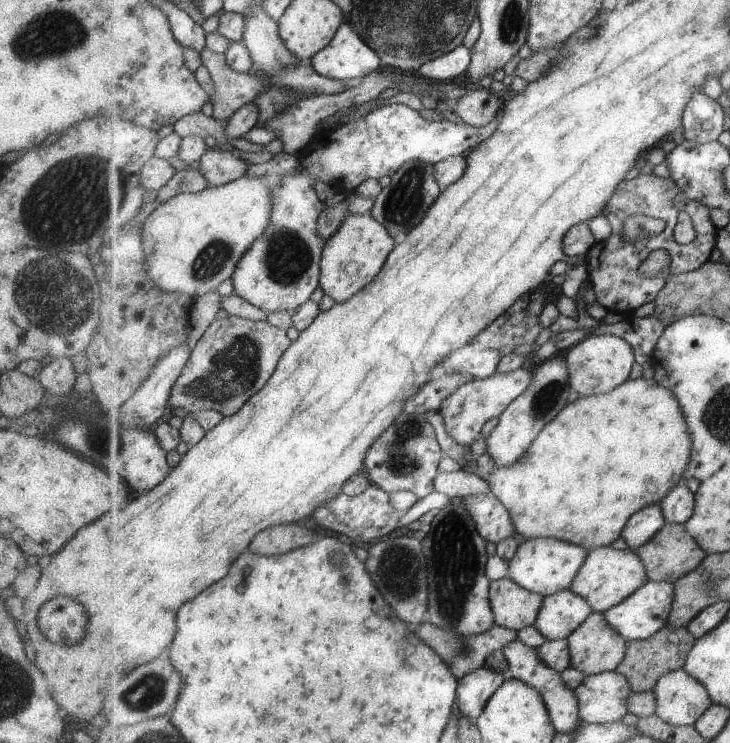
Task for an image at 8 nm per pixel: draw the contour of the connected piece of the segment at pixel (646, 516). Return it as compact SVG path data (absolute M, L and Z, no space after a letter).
M661 503L650 504L629 519L623 539L628 548L636 551L643 544L647 544L665 524L667 520Z

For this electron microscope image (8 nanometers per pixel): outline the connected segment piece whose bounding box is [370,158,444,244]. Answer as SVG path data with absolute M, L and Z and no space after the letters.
M407 160L395 174L391 176L391 182L383 187L376 196L375 204L370 210L373 218L381 222L389 234L395 238L397 244L401 243L401 236L407 236L411 228L423 222L429 208L436 203L437 198L444 191L435 176L435 164L427 164L426 160Z

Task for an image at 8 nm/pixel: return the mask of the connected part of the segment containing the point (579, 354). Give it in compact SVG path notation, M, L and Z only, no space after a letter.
M590 334L569 350L566 361L572 390L581 397L597 396L611 392L629 380L636 362L636 353L632 344L621 337Z

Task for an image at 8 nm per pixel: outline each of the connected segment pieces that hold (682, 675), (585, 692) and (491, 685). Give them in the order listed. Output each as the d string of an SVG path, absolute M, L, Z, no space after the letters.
M685 668L667 672L654 691L658 699L656 713L674 727L694 726L714 703L705 684Z
M613 670L587 675L575 692L580 700L581 721L589 725L623 720L633 690L627 676Z
M483 667L459 679L456 704L460 714L478 722L492 696L509 678L504 672L495 672Z

